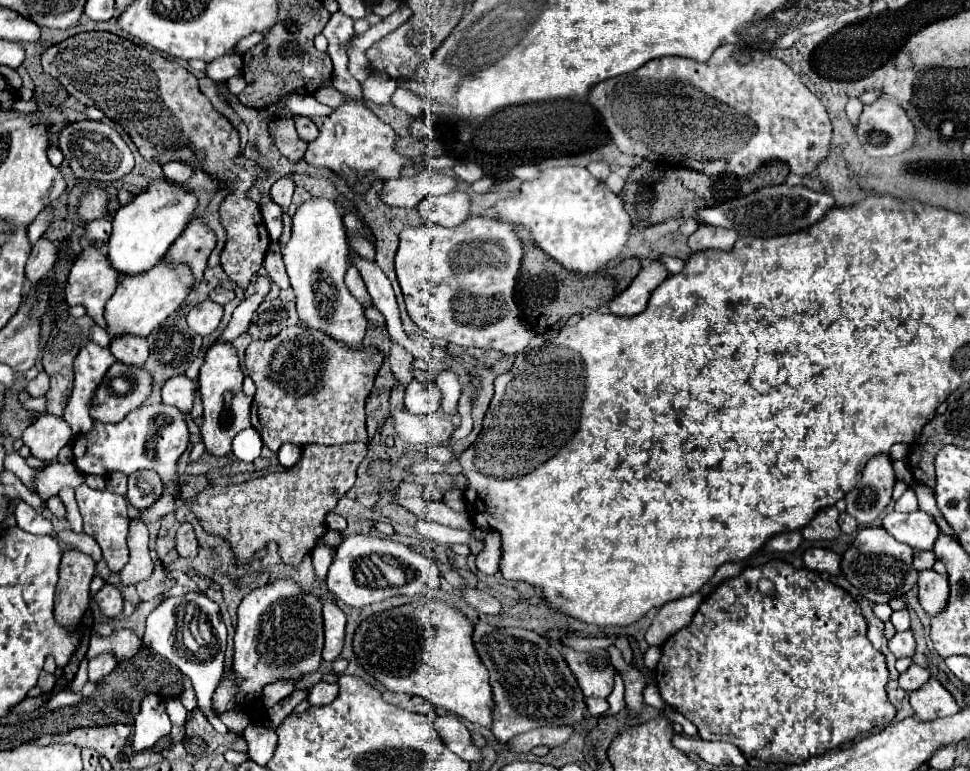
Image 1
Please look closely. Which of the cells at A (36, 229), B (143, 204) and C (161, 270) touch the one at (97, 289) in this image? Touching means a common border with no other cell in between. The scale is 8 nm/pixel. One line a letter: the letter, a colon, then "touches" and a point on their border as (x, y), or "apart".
A: apart
B: touches (111, 265)
C: touches (107, 301)

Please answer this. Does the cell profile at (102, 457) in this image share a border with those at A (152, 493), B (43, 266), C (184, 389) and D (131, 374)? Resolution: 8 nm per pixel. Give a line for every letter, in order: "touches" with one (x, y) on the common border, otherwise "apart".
A: touches (160, 483)
B: apart
C: touches (175, 407)
D: touches (118, 421)

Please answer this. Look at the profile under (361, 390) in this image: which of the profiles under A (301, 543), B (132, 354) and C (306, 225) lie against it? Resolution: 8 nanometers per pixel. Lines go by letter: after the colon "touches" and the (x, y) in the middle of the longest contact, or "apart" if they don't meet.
A: touches (335, 445)
B: apart
C: touches (330, 335)

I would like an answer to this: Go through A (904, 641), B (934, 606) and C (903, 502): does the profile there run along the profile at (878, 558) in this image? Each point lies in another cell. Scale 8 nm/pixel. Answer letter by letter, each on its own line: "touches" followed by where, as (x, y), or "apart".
A: apart
B: touches (918, 575)
C: apart

